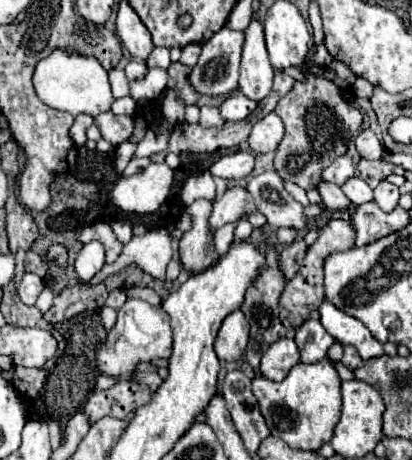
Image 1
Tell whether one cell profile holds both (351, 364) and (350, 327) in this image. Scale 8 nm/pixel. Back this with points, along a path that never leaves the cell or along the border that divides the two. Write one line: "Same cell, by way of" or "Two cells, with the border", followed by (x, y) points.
Two cells, with the border (343, 346), (354, 346), (354, 348), (356, 348), (356, 350), (358, 351), (358, 354), (360, 354), (360, 356), (362, 357), (362, 360), (365, 361)

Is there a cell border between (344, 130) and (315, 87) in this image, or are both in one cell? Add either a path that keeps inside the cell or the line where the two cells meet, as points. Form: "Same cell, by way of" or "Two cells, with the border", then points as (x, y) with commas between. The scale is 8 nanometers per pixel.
Same cell, by way of (322, 108)

